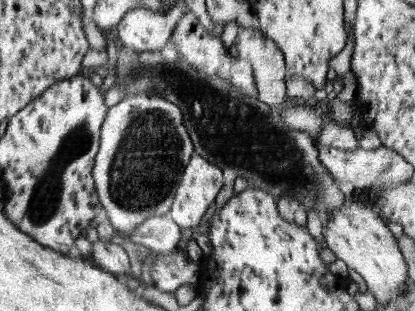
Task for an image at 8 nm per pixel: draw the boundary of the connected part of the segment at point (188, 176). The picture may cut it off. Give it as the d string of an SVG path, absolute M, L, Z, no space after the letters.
M196 154L192 159L190 158L190 163L188 162L185 167L185 172L181 177L181 182L178 184L177 192L168 214L172 216L172 219L181 229L196 228L221 189L222 170L201 155Z

